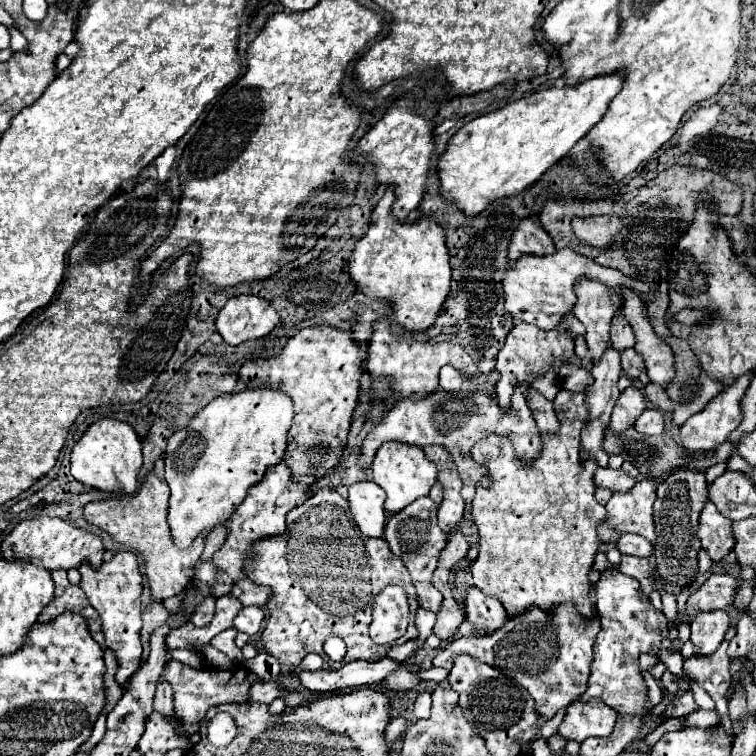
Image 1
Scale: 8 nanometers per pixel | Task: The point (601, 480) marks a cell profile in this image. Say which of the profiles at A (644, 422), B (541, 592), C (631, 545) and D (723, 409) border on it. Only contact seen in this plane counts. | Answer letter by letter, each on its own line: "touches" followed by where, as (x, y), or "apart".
A: apart
B: touches (593, 477)
C: apart
D: apart

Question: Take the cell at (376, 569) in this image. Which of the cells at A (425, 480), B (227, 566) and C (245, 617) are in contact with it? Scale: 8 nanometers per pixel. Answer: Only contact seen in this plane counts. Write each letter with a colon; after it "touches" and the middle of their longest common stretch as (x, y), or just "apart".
A: apart
B: touches (266, 538)
C: touches (264, 620)

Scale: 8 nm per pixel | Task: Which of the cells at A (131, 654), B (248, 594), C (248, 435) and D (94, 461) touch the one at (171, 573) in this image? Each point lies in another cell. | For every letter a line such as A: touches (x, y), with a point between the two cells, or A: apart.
A: touches (132, 551)
B: apart
C: touches (169, 525)
D: touches (127, 494)

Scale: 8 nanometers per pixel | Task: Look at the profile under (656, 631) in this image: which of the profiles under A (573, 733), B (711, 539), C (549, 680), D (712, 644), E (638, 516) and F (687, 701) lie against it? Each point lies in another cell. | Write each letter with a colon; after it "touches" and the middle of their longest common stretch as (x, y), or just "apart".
A: touches (601, 702)
B: apart
C: touches (592, 658)
D: apart
E: apart
F: apart

